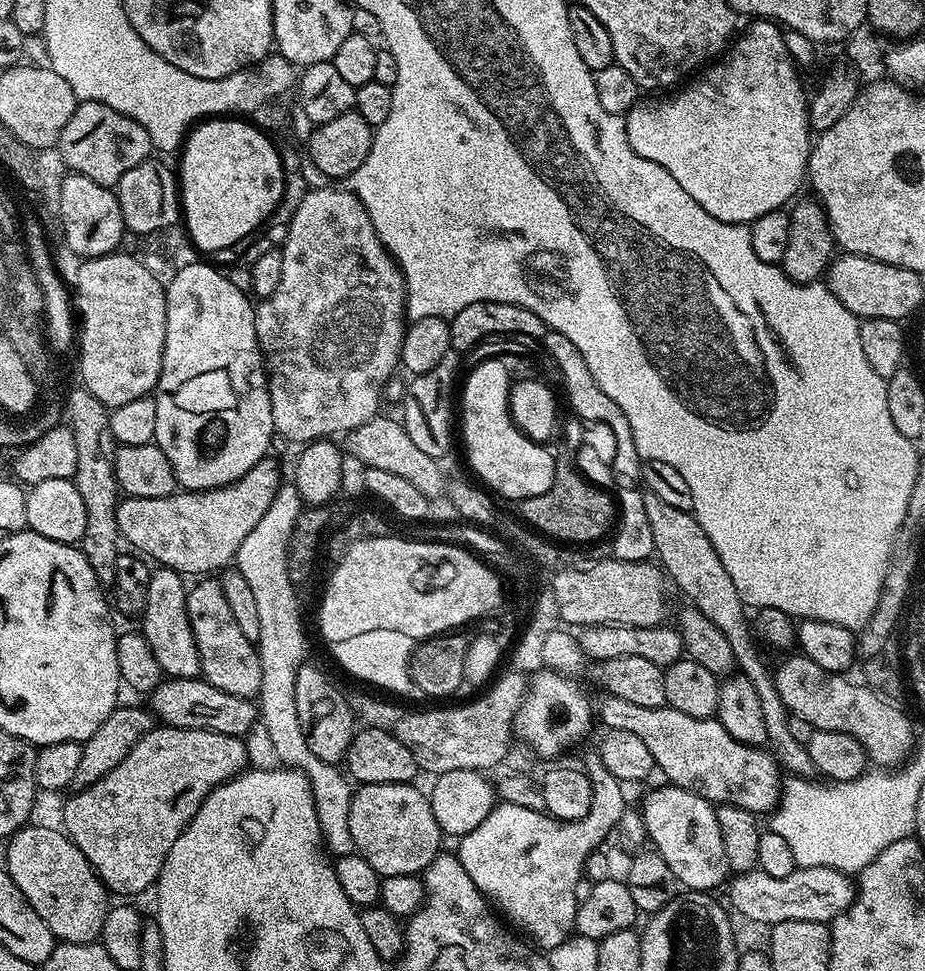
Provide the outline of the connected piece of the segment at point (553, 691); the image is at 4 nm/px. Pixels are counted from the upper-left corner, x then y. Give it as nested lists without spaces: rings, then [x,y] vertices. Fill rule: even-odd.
[[[551,670],[539,671],[530,676],[524,703],[516,715],[514,736],[534,755],[541,756],[544,760],[552,760],[555,756],[570,751],[576,740],[582,739],[591,730],[592,720],[594,724],[594,704],[588,701],[588,692],[579,684],[579,679]],[[571,728],[573,737],[568,736]]]

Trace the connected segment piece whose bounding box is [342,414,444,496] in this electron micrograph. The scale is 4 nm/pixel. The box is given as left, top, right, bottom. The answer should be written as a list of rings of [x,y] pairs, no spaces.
[[[378,414],[353,431],[345,433],[342,440],[343,451],[352,459],[356,458],[363,467],[386,470],[389,474],[398,474],[398,478],[406,478],[410,486],[431,495],[433,482],[443,482],[444,474],[439,469],[441,464],[434,456],[423,453],[410,439],[401,421],[396,421]]]

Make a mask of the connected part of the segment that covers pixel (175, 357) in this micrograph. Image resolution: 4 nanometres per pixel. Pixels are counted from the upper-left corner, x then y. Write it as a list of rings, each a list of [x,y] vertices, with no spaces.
[[[195,262],[190,265],[182,265],[175,269],[172,281],[167,281],[166,295],[166,342],[164,343],[164,353],[162,354],[162,370],[160,371],[160,381],[154,389],[154,399],[158,418],[154,421],[154,443],[170,458],[170,466],[174,470],[174,478],[181,489],[189,492],[205,492],[221,488],[227,484],[233,484],[246,470],[250,470],[259,460],[265,459],[269,455],[268,447],[272,444],[272,436],[276,432],[274,418],[272,417],[272,407],[270,406],[270,394],[268,393],[268,373],[264,370],[264,356],[260,353],[260,343],[254,330],[254,318],[256,310],[249,293],[244,292],[228,276],[223,276],[219,267],[211,263],[201,264]]]

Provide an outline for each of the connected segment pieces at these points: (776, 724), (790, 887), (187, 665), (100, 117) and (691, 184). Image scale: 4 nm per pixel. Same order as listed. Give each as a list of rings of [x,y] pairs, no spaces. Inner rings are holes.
[[[644,492],[646,519],[650,522],[650,530],[654,533],[654,556],[661,568],[670,577],[671,583],[685,596],[687,603],[696,608],[703,616],[710,618],[722,634],[726,634],[726,642],[730,642],[730,650],[734,650],[736,668],[754,686],[758,694],[758,702],[762,702],[762,722],[766,722],[766,748],[771,752],[777,765],[789,777],[801,780],[812,780],[817,775],[814,762],[810,762],[810,754],[805,744],[798,742],[790,734],[787,706],[782,702],[778,690],[772,681],[772,672],[764,669],[764,660],[756,650],[754,632],[750,627],[746,605],[726,574],[726,566],[722,566],[722,558],[718,558],[718,550],[710,538],[706,538],[706,530],[696,521],[695,515],[686,510],[678,510],[678,506],[670,506],[662,502],[658,494]]]
[[[796,868],[787,878],[770,878],[759,870],[741,872],[727,881],[727,903],[731,911],[753,920],[756,924],[771,926],[778,922],[818,922],[828,924],[846,911],[856,897],[854,880],[849,873],[833,868]]]
[[[163,566],[152,568],[150,590],[146,590],[146,606],[142,613],[143,620],[144,637],[146,642],[150,642],[150,650],[154,650],[154,658],[158,658],[158,666],[162,666],[165,677],[178,680],[197,679],[200,676],[200,659],[194,634],[190,630],[186,580],[181,573]]]
[[[85,100],[77,103],[70,122],[66,122],[66,130],[62,130],[59,152],[69,173],[90,178],[90,182],[98,182],[104,188],[112,188],[126,170],[134,170],[134,166],[149,159],[154,149],[150,134],[146,134],[137,120],[118,110],[110,110],[110,106],[102,106],[102,102]]]
[[[763,18],[749,24],[752,25],[735,37],[722,58],[705,67],[693,84],[685,83],[676,90],[681,92],[657,95],[657,100],[641,98],[624,116],[628,141],[639,156],[658,162],[706,214],[722,222],[746,225],[762,218],[762,214],[783,209],[797,195],[800,183],[806,180],[808,154],[814,143],[808,123],[809,101],[806,96],[804,100],[801,73],[788,52],[784,32]]]

